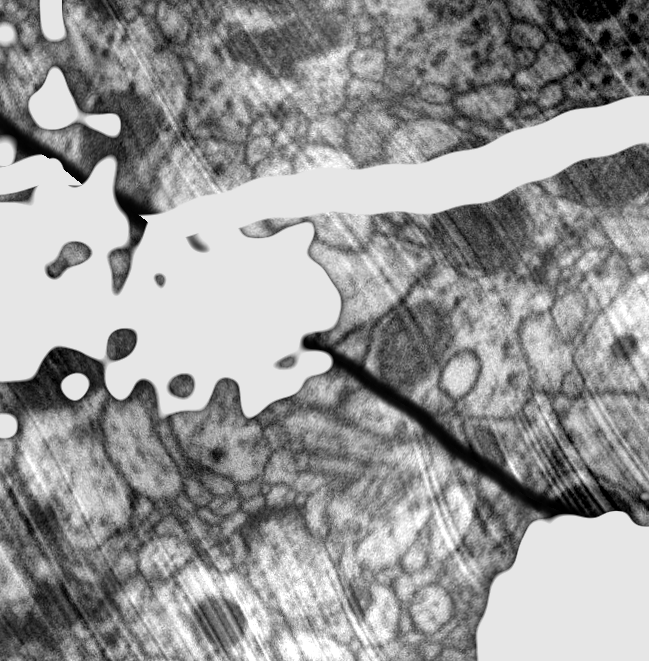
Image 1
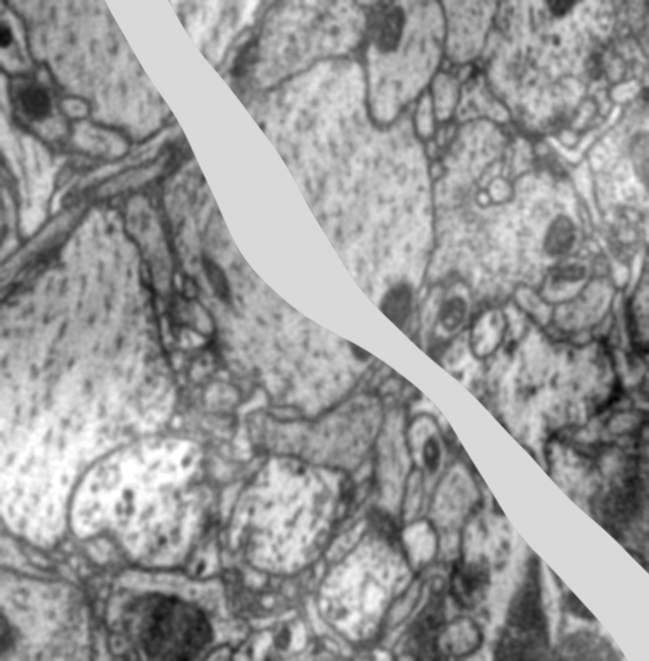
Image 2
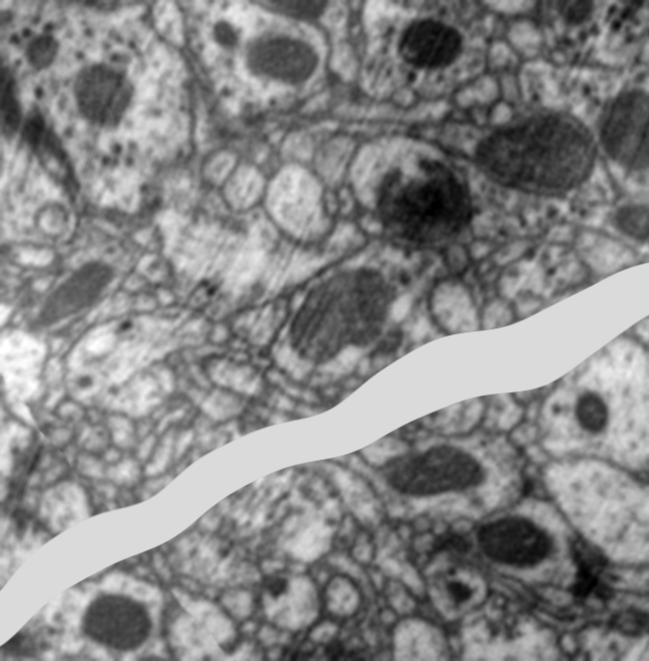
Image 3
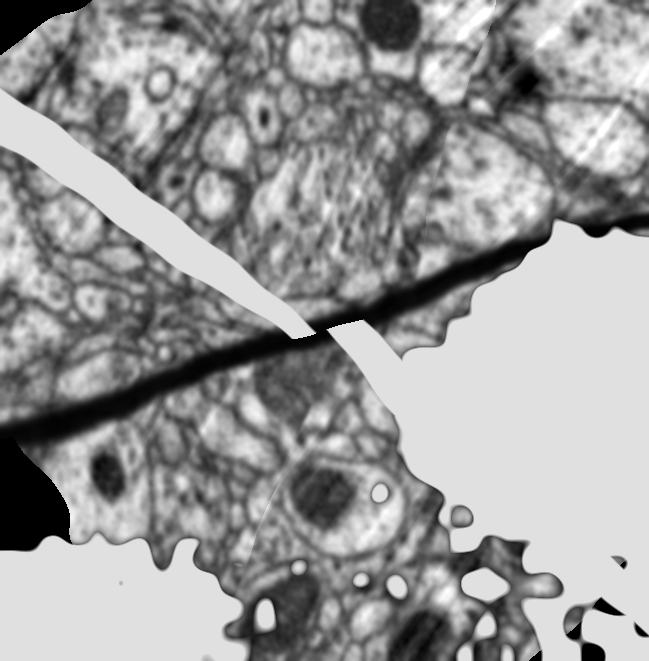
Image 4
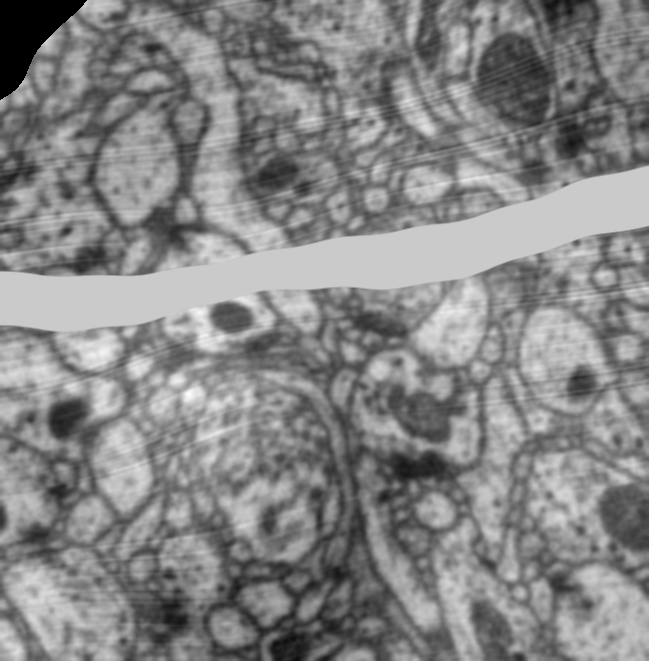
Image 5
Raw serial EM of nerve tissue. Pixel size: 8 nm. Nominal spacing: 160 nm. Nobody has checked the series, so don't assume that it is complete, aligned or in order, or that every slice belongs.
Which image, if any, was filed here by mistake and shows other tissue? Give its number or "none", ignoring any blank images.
2

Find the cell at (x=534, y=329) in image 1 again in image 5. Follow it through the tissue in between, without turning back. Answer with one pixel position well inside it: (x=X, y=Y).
(x=486, y=489)

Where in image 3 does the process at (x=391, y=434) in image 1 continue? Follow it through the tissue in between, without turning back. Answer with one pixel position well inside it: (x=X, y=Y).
(x=242, y=379)

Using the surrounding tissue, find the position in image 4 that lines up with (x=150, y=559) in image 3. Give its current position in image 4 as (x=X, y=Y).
(x=357, y=90)

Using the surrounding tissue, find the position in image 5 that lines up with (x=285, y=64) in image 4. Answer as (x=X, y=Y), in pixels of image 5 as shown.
(x=151, y=541)

